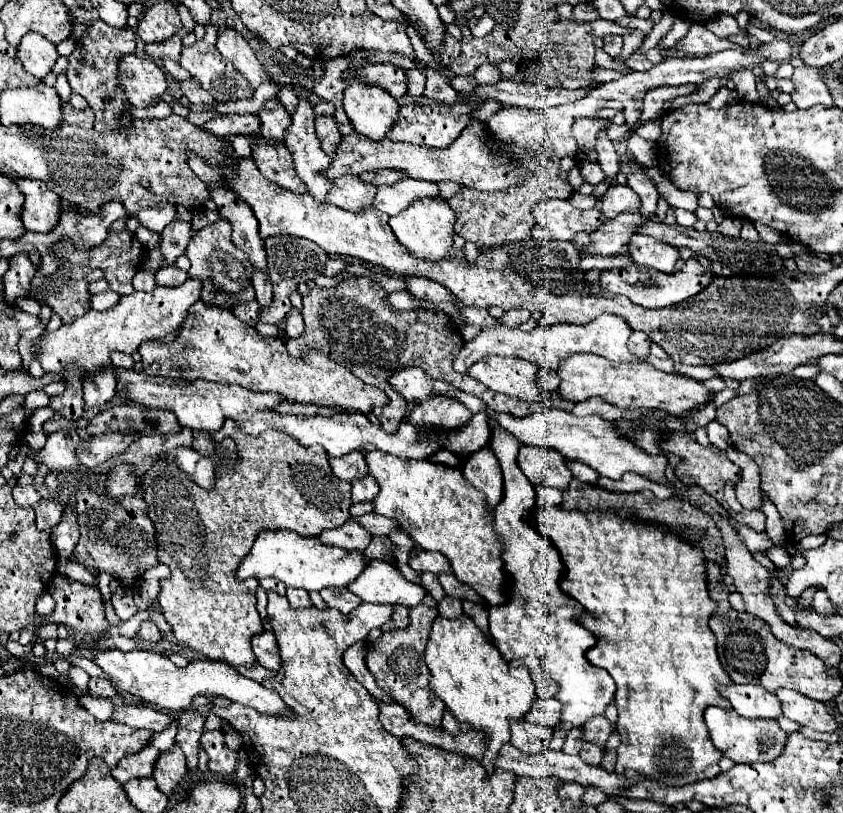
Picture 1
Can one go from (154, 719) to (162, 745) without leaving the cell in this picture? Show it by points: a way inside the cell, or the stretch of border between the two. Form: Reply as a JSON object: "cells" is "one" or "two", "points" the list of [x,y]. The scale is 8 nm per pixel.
{"cells":"two","points":[[154,733],[165,731],[173,721],[177,721],[174,714]]}

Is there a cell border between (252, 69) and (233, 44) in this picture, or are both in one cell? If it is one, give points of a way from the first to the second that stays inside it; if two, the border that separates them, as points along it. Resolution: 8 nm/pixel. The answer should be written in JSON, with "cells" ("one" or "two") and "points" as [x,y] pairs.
{"cells":"one","points":[[240,54]]}

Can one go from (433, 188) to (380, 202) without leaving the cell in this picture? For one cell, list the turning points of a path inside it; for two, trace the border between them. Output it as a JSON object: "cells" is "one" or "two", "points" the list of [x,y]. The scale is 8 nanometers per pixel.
{"cells":"one","points":[[406,194]]}

